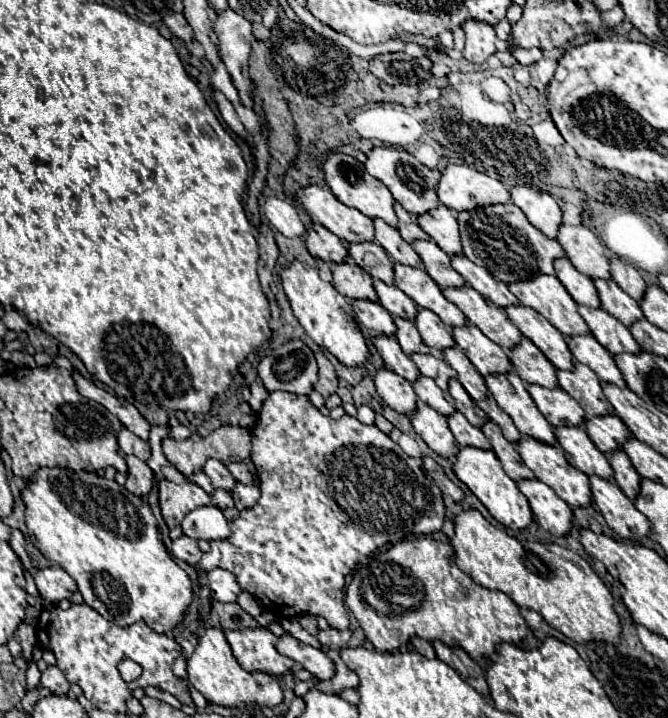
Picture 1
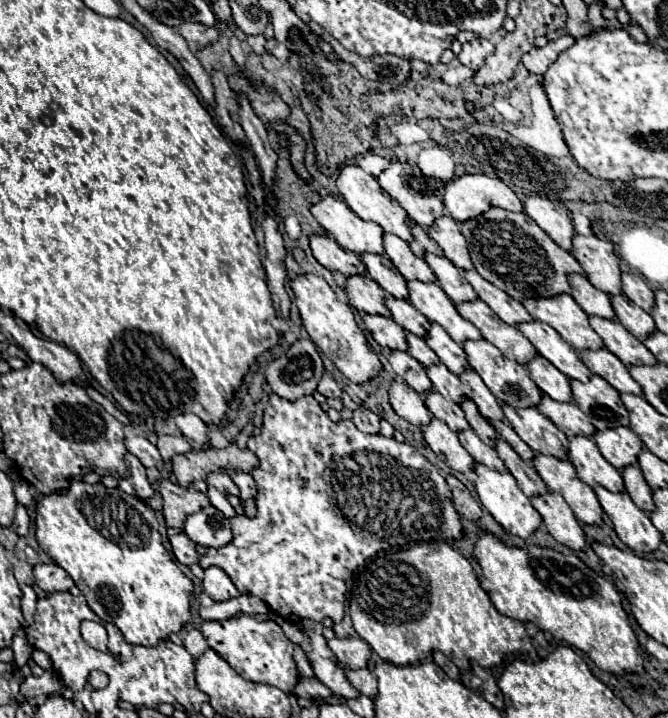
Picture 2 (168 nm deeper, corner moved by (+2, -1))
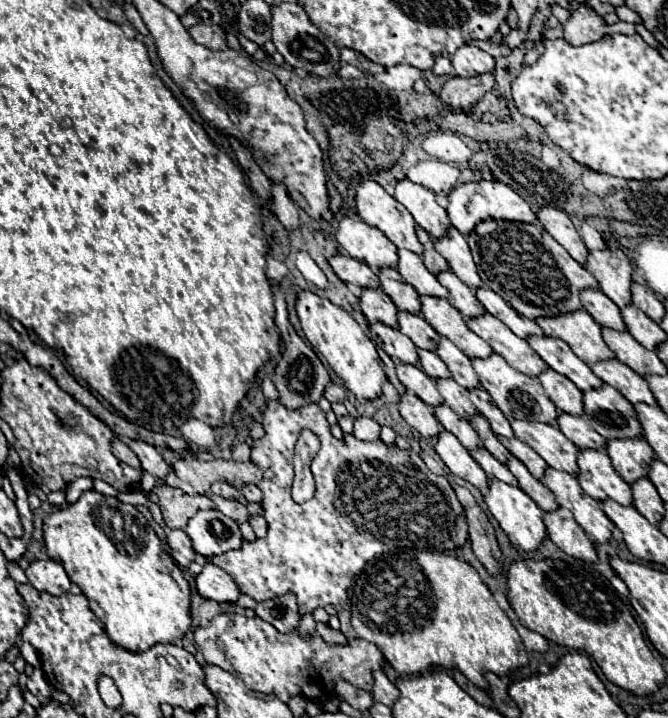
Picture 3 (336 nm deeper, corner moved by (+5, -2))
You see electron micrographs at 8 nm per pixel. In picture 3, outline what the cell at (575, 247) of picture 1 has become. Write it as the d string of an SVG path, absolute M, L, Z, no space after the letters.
M621 249L589 251L587 263L583 265L599 283L599 289L617 305L625 307L631 303L631 261Z

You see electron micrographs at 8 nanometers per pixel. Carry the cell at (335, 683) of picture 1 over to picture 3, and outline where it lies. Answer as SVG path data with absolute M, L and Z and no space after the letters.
M317 623L317 633L325 639L325 643L329 645L347 645L347 639L341 631L333 631L329 625L323 625L323 623Z

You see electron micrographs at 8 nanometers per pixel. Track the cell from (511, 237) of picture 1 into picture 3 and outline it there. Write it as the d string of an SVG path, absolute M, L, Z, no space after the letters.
M487 219L481 221L469 235L467 235L469 249L473 253L473 259L477 263L477 271L481 275L481 281L497 291L517 313L537 319L537 317L553 317L569 311L581 309L579 301L579 291L585 287L597 289L597 281L593 275L579 265L539 223L519 223L519 221L497 221L497 219Z

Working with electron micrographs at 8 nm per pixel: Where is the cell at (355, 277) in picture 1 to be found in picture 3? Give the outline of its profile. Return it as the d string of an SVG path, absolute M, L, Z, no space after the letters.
M381 287L363 289L359 297L359 305L369 323L379 321L389 327L397 327L397 307Z

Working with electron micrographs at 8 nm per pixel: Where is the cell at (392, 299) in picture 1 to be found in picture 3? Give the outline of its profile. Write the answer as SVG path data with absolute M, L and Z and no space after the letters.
M397 311L397 319L399 319L399 331L407 335L419 349L429 349L429 351L437 349L439 333L421 315Z

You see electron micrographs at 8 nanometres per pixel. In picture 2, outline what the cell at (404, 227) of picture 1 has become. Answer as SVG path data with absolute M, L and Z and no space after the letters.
M414 224L412 234L414 234L414 242L410 244L410 248L412 248L412 252L414 252L416 256L424 258L424 254L426 254L426 252L432 252L432 254L438 254L438 256L442 256L442 254L444 254L444 252L440 250L440 246L438 246L430 236L428 236L428 232L426 232L422 226Z

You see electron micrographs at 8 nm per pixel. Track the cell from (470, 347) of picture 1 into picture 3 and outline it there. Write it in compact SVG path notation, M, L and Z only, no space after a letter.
M491 353L487 359L471 359L473 369L481 381L481 387L491 395L491 399L495 401L495 405L507 415L507 417L515 417L515 419L525 419L525 421L541 421L541 423L555 423L557 419L557 407L553 405L553 401L547 397L545 389L541 387L537 377L529 377L523 375L521 371L513 369L501 355Z

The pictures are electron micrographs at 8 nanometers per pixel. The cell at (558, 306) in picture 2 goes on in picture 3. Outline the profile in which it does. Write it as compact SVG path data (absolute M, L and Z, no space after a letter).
M585 309L557 317L537 317L537 325L545 335L565 341L587 365L615 357L601 337L601 325Z

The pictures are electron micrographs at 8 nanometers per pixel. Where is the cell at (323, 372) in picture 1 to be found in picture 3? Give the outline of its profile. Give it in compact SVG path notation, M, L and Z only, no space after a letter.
M329 383L325 389L325 399L329 403L343 403L345 401L345 387L339 387L335 383Z

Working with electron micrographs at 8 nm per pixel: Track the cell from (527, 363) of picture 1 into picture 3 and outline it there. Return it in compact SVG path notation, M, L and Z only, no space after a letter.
M545 369L539 375L539 381L557 409L571 415L583 415L583 393L565 375L553 369Z

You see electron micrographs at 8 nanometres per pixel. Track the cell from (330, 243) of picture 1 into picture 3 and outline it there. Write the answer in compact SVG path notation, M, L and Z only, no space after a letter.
M333 255L329 257L329 265L333 267L335 275L345 281L345 283L353 283L359 287L379 287L379 279L377 275L361 261L353 259L353 257L345 257L345 255Z

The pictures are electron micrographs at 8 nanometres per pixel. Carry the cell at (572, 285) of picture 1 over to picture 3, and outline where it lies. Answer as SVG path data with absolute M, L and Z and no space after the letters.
M583 289L579 293L579 297L581 297L581 303L583 303L583 309L601 327L611 327L611 329L617 329L617 331L625 329L625 323L623 323L619 307L605 293L601 293L599 289Z

